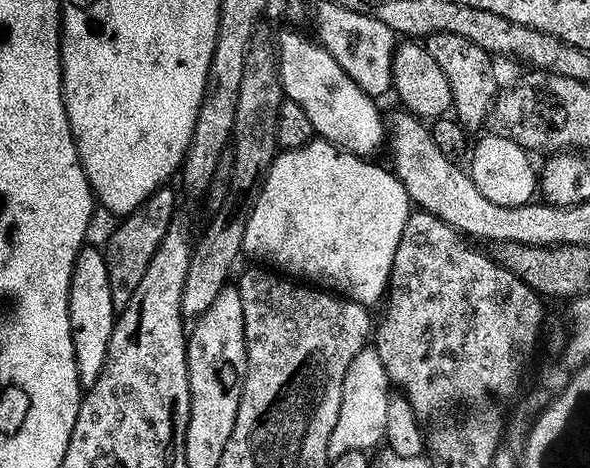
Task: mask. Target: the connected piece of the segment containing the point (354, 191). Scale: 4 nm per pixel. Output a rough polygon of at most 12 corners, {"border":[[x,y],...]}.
{"border":[[311,140],[269,162],[240,249],[360,305],[412,202]]}

